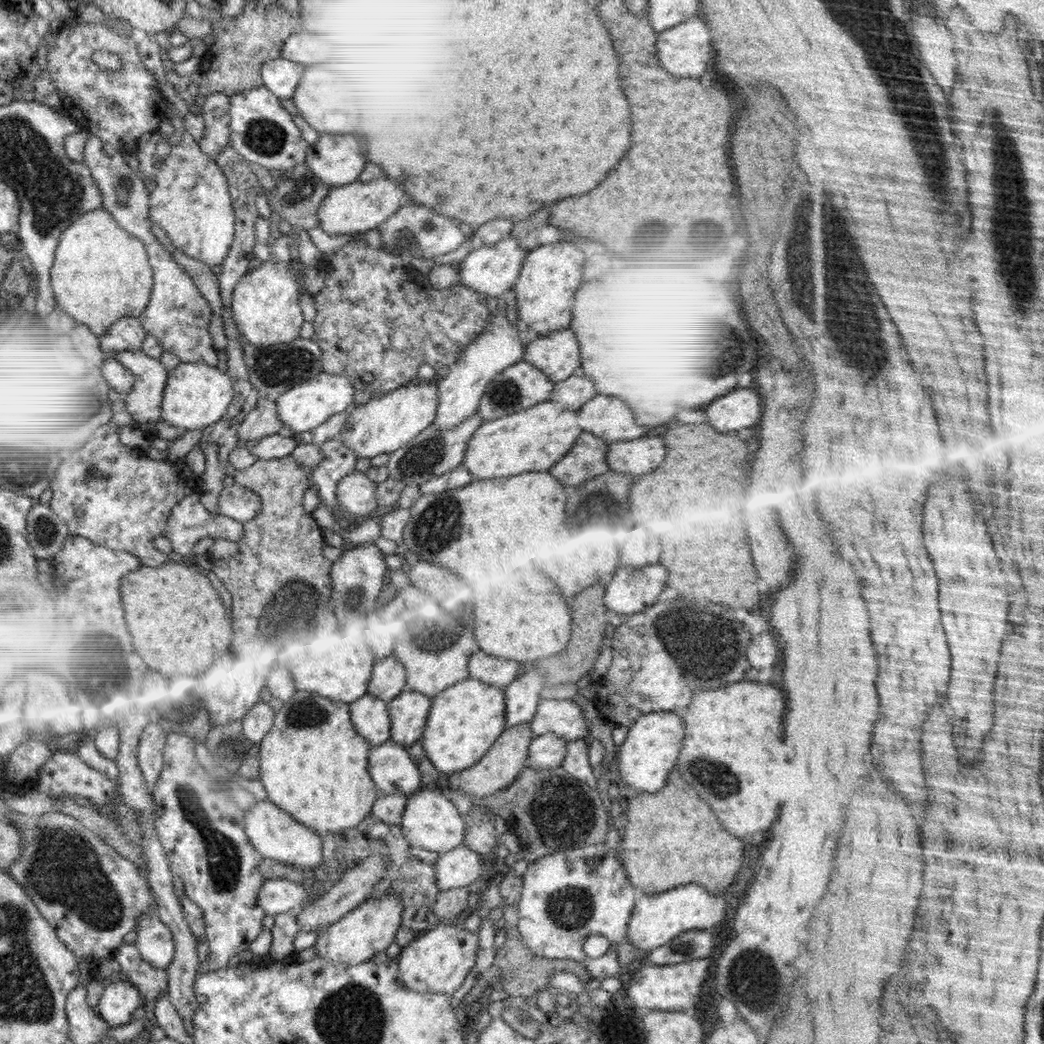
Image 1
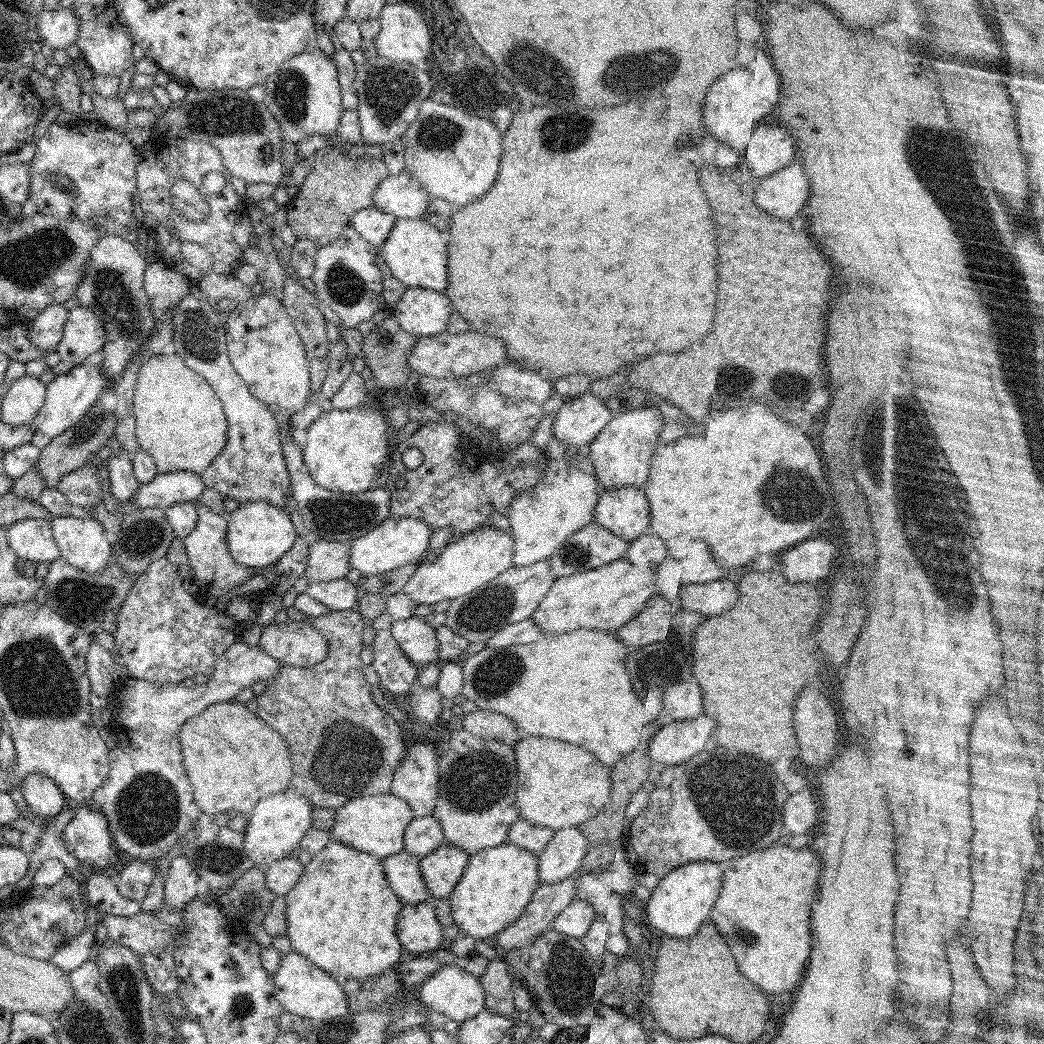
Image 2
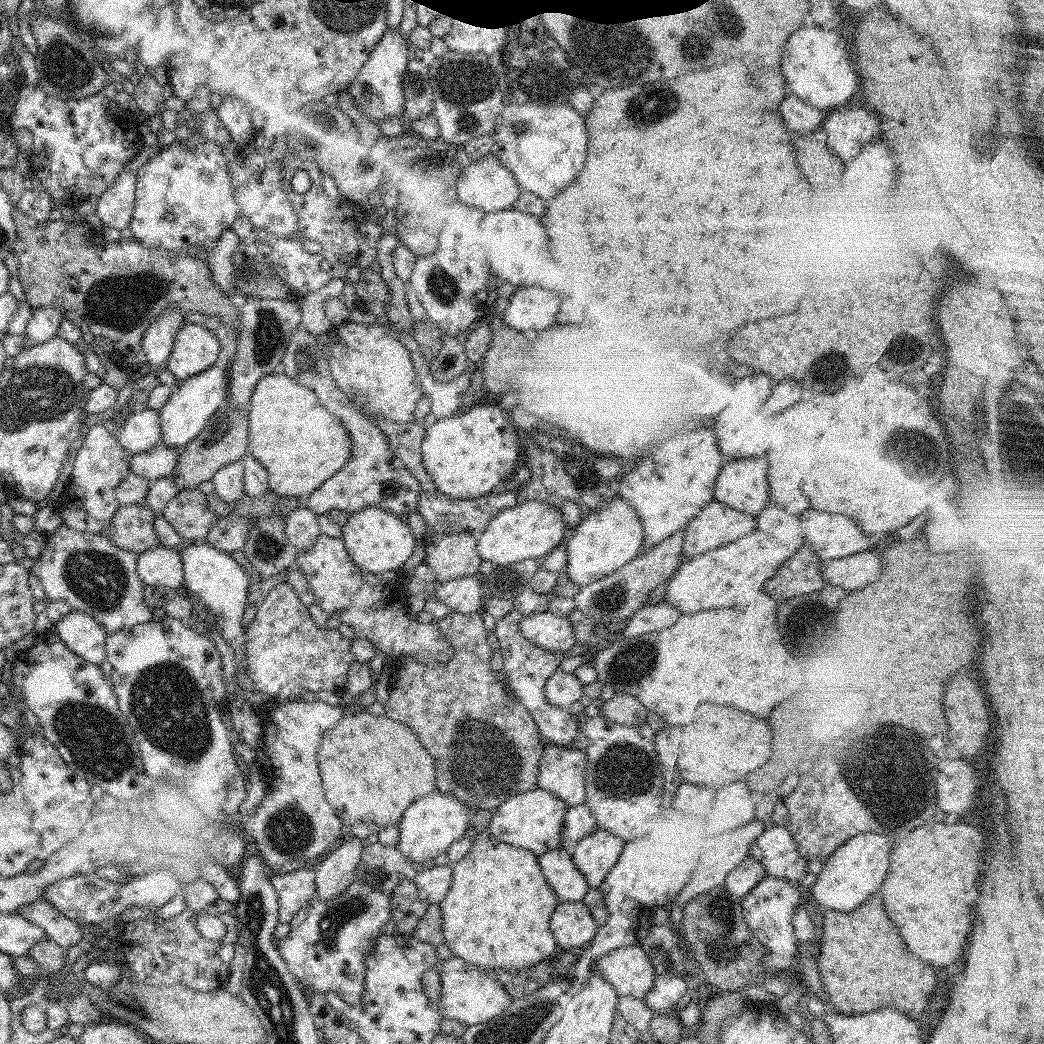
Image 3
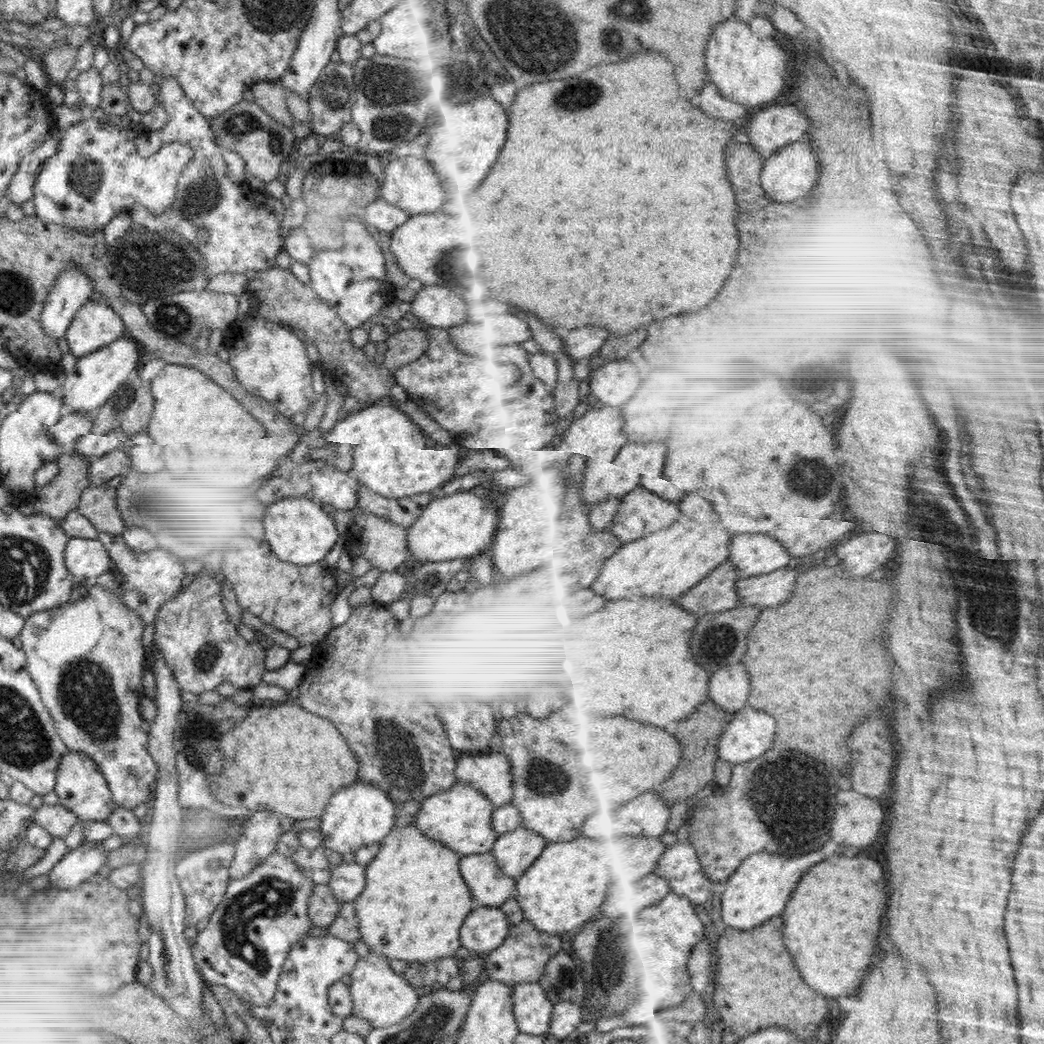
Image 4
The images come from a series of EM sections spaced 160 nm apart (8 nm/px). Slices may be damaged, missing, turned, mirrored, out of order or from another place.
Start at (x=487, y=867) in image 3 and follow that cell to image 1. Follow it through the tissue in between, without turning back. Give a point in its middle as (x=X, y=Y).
(x=314, y=765)

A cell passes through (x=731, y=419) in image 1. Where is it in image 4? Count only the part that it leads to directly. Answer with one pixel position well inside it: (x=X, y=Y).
(x=863, y=554)

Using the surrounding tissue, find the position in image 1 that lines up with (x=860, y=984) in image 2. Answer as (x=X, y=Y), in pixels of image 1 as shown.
(x=843, y=817)

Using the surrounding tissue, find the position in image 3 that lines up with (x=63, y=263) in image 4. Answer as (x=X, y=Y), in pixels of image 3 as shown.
(x=167, y=274)

